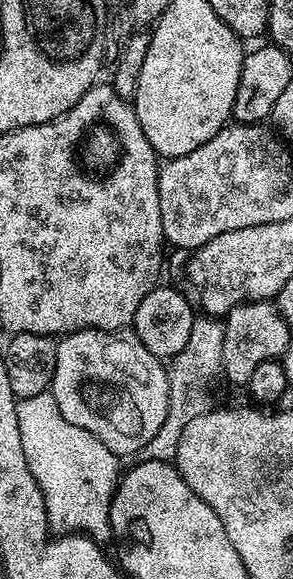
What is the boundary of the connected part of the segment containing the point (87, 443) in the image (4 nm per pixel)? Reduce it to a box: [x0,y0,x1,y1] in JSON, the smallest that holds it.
[17,392,123,543]

